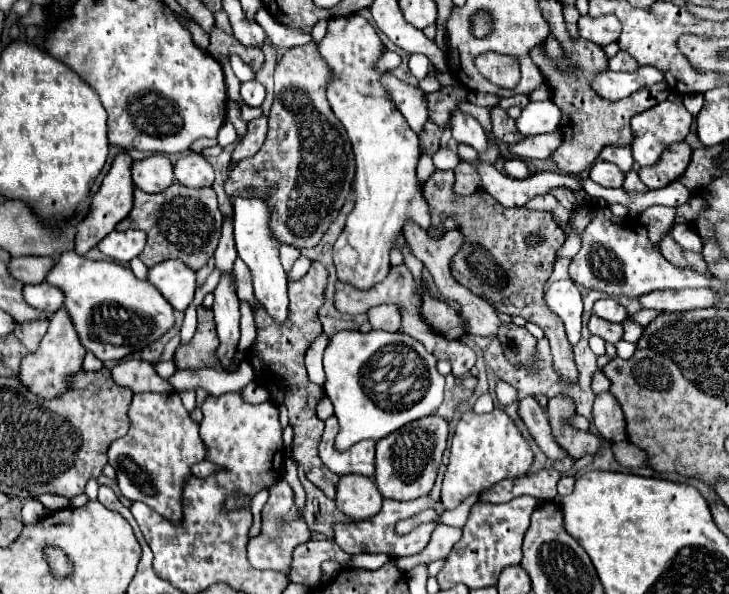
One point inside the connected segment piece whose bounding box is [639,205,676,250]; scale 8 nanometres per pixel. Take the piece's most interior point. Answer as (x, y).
(657, 219)

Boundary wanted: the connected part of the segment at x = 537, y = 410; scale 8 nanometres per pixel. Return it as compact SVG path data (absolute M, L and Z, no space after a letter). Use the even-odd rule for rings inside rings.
M527 396L519 402L519 414L525 422L525 426L529 428L531 436L535 438L537 446L545 452L547 458L551 460L561 460L561 458L567 458L567 450L561 448L557 444L557 440L553 438L553 432L551 432L551 424L549 424L549 416L547 416L547 410L537 402L535 396Z

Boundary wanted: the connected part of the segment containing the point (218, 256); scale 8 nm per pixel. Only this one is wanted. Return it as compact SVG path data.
M229 214L223 218L221 240L215 250L215 266L221 272L231 272L235 258L237 258L237 250L235 250L235 242L233 242L233 214Z

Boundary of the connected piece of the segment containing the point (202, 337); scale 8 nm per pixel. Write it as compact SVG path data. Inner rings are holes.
M197 306L197 332L187 344L179 344L173 356L173 362L179 370L185 368L219 368L221 362L217 358L219 336L215 330L213 310Z

